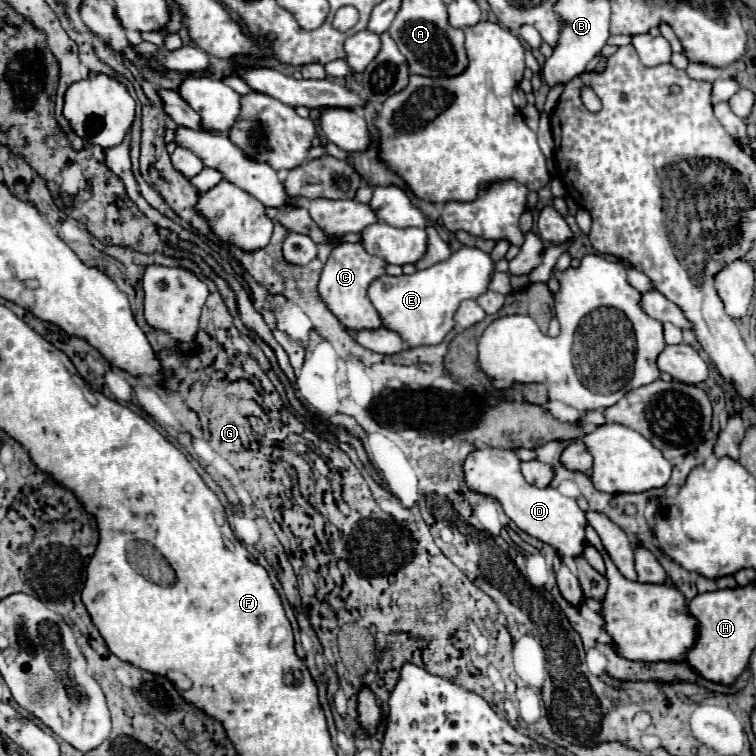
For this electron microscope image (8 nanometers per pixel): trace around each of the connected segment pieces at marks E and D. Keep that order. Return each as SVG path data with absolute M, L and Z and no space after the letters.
M462 246L458 252L452 252L448 260L438 262L428 270L418 270L410 276L384 274L376 282L372 282L370 300L380 314L384 328L396 330L410 346L440 344L456 324L454 314L460 302L484 294L494 272L496 262L488 252L472 246Z
M478 446L464 462L464 476L470 490L500 500L506 516L524 532L554 546L564 558L582 558L586 540L586 516L574 498L562 496L556 488L538 488L524 480L520 474L520 460L510 450Z

